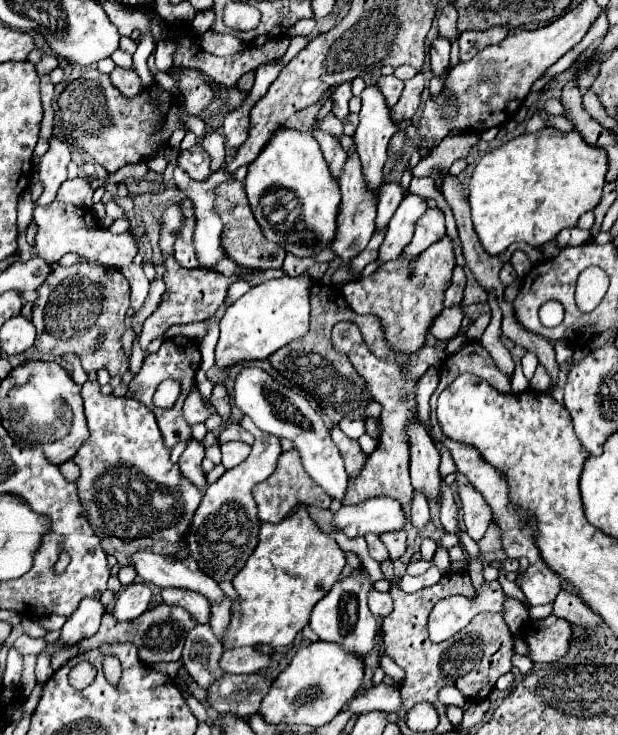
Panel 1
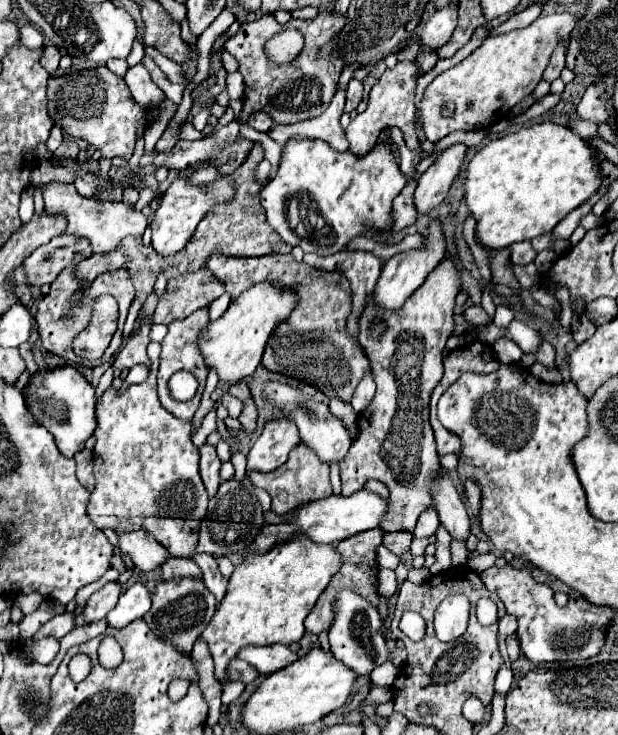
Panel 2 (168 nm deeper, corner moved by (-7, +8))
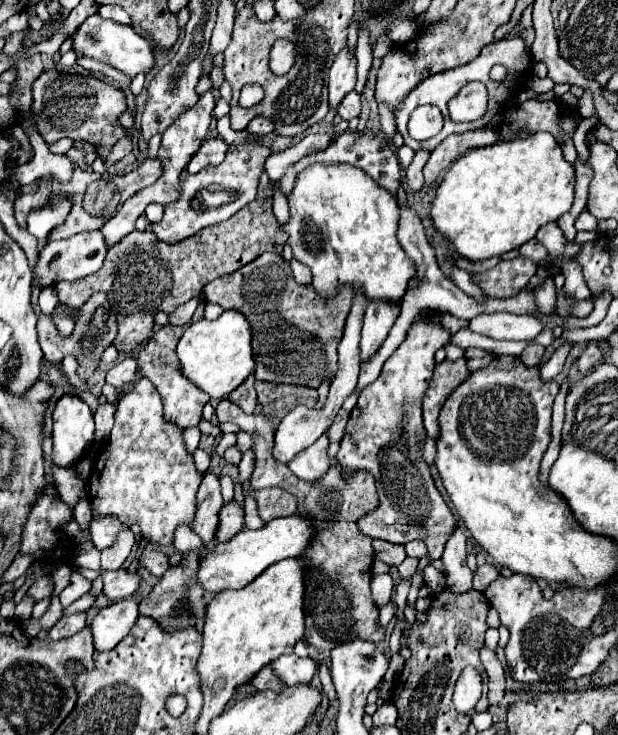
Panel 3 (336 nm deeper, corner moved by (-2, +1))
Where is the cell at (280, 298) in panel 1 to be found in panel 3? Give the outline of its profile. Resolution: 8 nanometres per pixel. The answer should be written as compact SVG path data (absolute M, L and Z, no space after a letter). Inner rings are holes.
M224 311L214 321L202 319L192 323L178 341L178 359L182 375L188 381L208 393L214 401L226 399L254 371L250 327L246 325L246 319L234 311Z

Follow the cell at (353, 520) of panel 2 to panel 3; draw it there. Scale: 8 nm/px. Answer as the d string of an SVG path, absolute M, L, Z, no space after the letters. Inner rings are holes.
M300 515L274 519L266 523L262 529L256 529L256 531L242 529L230 541L214 545L214 549L210 549L206 557L200 559L200 569L196 575L198 583L204 589L204 595L216 595L224 589L242 589L252 579L256 579L262 571L266 571L270 565L282 559L300 557L302 551L310 545L308 541L312 539L312 533L314 533L312 523L308 521L310 519L304 519Z

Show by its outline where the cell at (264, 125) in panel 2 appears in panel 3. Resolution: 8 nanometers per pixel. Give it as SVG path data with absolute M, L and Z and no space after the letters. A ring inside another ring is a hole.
M254 117L250 123L248 123L248 131L252 135L268 135L274 131L274 123L266 117Z

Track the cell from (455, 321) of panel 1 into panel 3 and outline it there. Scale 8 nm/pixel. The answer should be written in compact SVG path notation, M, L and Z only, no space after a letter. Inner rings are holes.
M492 313L492 315L474 317L470 321L470 331L492 339L532 341L544 331L544 323L538 317L530 317L530 315Z

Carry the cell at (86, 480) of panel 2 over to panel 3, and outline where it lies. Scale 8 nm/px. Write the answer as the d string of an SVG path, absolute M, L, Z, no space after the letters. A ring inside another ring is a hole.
M82 499L82 501L74 507L74 519L76 519L76 523L80 525L82 531L88 529L88 523L90 523L90 519L92 519L92 513L90 513L90 501L88 501L88 499Z

